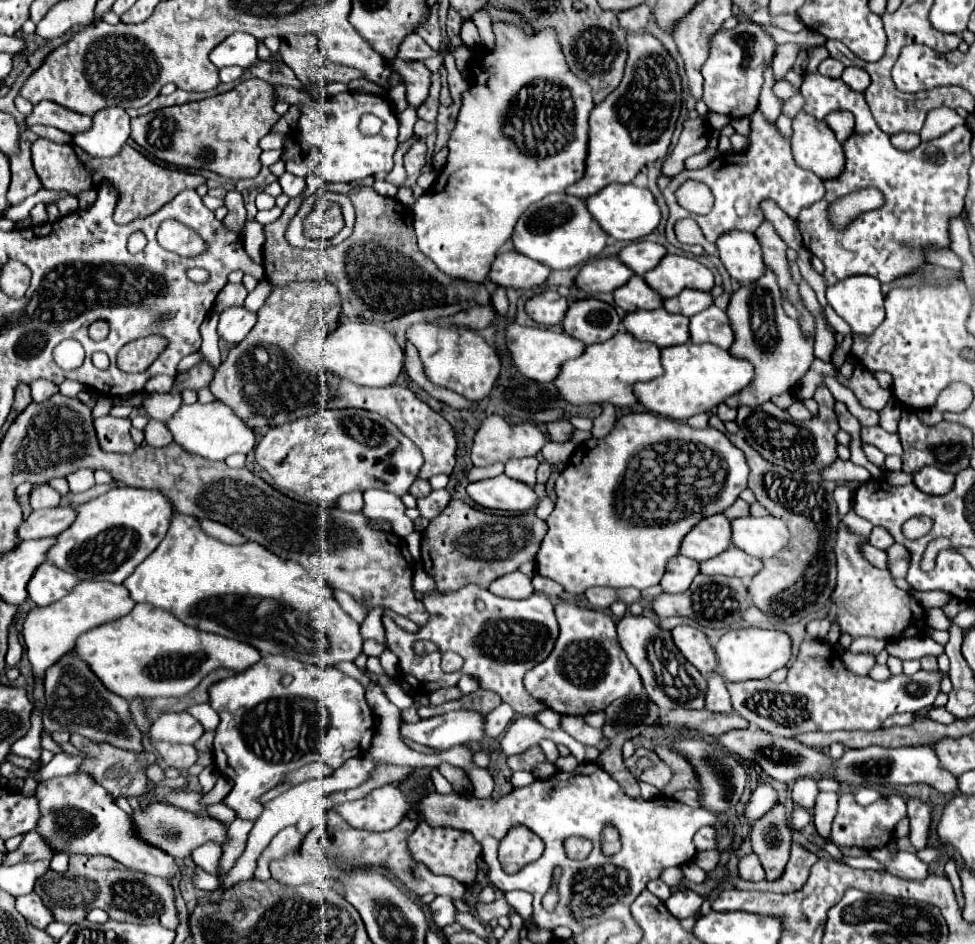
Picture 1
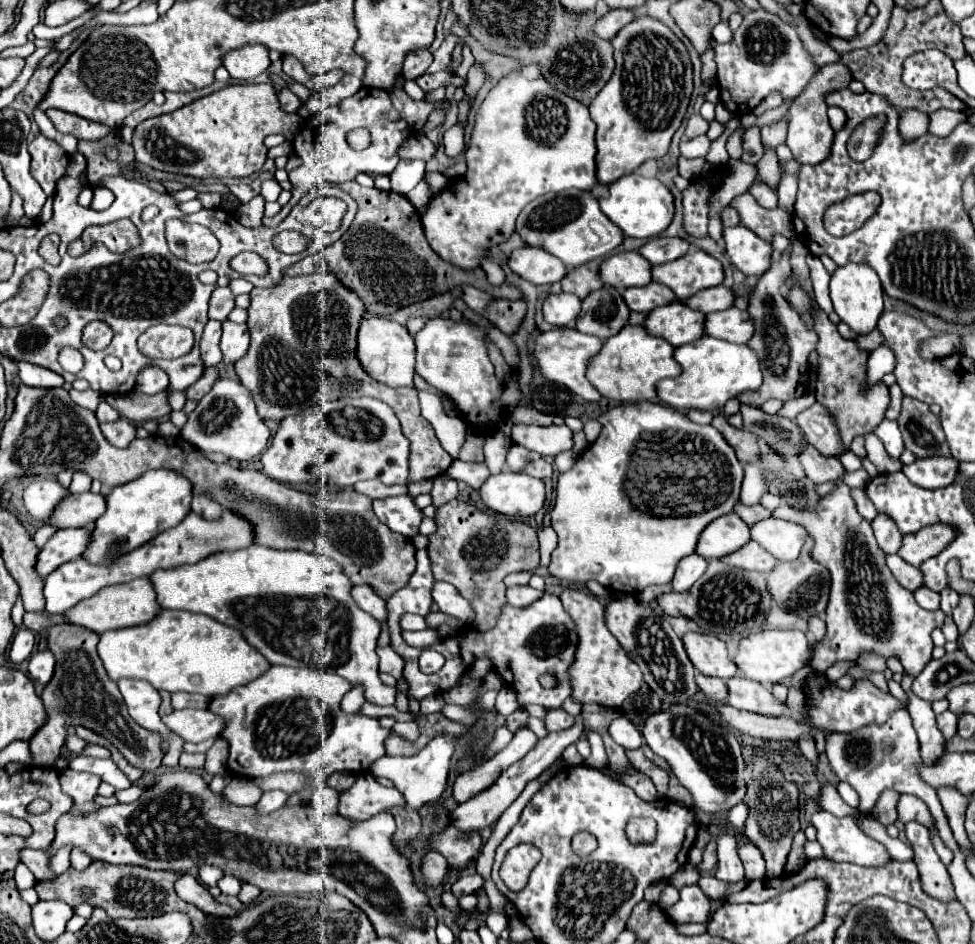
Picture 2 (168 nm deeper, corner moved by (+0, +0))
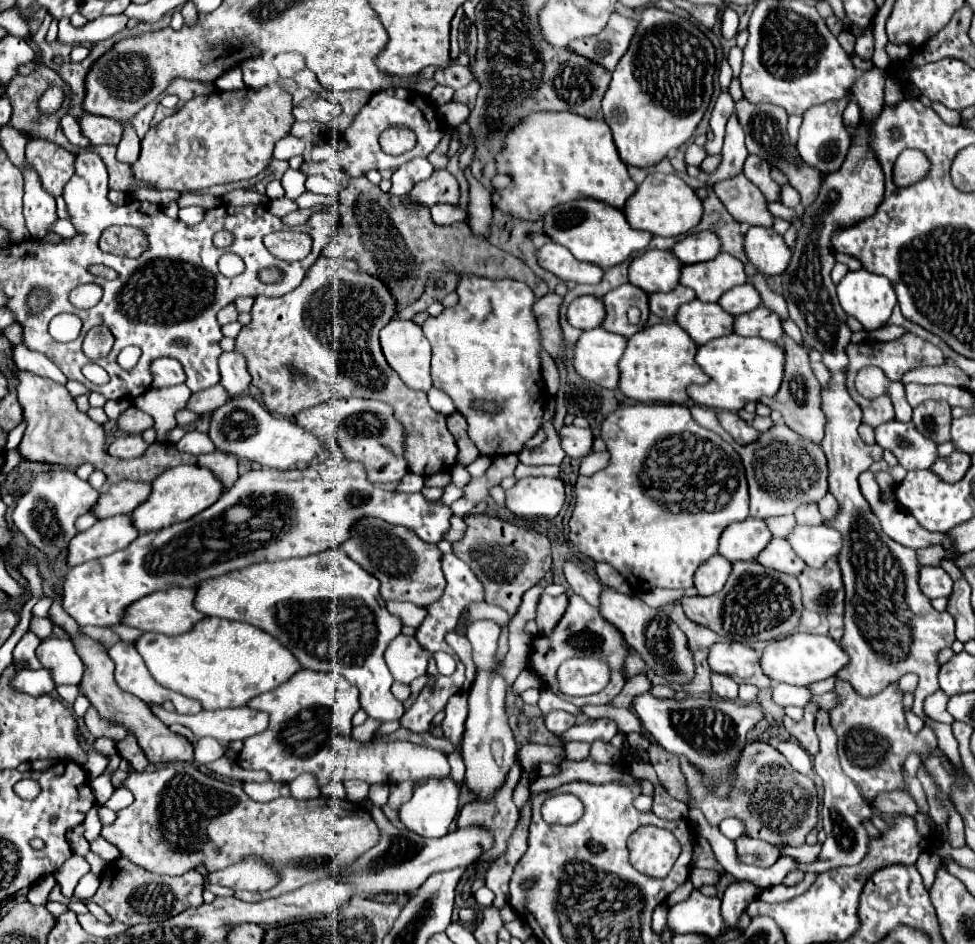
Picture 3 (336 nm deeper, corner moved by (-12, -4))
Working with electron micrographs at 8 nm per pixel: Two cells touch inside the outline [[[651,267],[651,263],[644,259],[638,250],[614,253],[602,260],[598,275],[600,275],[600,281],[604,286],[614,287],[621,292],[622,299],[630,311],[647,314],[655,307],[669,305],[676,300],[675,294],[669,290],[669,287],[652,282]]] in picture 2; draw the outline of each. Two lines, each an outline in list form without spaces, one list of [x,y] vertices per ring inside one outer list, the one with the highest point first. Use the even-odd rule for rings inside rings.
[[[638,250],[614,253],[602,260],[598,275],[604,286],[622,292],[628,287],[651,283],[651,267],[651,263]]]
[[[654,282],[648,285],[628,287],[621,294],[630,311],[646,314],[655,307],[669,305],[676,300],[675,294],[669,290],[669,287]]]

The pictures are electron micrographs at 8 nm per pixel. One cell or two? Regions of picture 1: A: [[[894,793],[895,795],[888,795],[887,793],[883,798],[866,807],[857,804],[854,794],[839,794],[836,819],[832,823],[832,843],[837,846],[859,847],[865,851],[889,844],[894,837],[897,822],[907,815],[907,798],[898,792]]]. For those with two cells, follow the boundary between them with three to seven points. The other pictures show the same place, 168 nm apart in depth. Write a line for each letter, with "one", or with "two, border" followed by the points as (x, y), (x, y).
A: one

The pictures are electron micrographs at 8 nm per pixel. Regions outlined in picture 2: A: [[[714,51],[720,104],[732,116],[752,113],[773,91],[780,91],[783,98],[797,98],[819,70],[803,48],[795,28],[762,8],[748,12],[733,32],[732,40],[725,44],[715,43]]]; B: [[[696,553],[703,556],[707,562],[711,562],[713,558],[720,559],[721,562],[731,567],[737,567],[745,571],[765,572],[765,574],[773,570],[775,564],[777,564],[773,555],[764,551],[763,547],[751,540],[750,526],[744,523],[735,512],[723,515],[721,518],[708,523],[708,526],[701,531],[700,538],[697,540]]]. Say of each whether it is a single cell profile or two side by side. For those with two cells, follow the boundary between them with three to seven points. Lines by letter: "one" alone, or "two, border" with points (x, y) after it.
A: one
B: two, border (750, 540), (737, 550), (719, 558)

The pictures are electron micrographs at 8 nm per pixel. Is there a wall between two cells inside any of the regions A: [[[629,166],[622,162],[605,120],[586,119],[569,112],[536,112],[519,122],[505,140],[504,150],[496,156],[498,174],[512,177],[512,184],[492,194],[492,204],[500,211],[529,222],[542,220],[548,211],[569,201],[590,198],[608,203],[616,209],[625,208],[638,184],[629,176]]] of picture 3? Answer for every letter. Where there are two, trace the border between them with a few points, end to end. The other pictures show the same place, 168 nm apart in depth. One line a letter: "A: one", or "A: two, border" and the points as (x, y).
A: one

